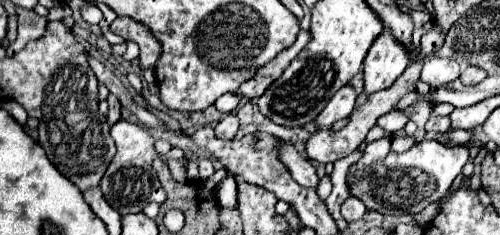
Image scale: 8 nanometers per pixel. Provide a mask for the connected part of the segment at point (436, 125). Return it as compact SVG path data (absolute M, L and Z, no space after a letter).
M431 116L425 125L425 130L427 132L434 131L443 134L450 130L450 124L449 116Z

